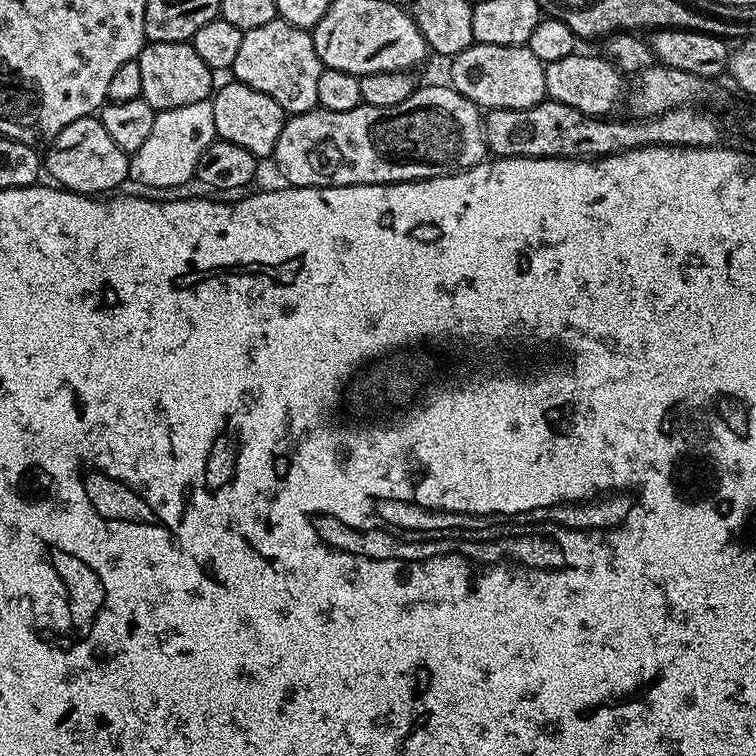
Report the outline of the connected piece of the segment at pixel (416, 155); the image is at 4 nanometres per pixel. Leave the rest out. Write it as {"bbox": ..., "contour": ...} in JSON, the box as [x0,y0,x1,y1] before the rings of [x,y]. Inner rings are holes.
{"bbox":[274,84,486,188],"contour":[[[444,84],[417,87],[410,98],[406,98],[406,102],[398,102],[398,106],[389,108],[362,102],[354,110],[331,112],[317,107],[310,112],[289,115],[282,126],[282,134],[278,136],[274,161],[280,167],[281,174],[288,179],[285,181],[298,188],[403,184],[405,180],[429,180],[432,176],[447,176],[450,172],[473,168],[486,156],[481,109],[458,94],[455,88]]]}

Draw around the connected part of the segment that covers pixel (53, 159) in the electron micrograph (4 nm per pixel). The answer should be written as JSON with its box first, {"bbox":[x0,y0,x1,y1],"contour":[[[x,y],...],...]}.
{"bbox":[42,115,129,198],"contour":[[[95,115],[83,116],[74,122],[70,122],[70,126],[66,126],[66,130],[59,132],[59,134],[50,141],[46,151],[42,156],[43,171],[47,173],[47,175],[49,172],[49,174],[56,179],[53,181],[55,181],[59,187],[66,188],[70,192],[78,192],[82,196],[96,198],[101,194],[111,193],[113,190],[116,190],[111,190],[111,188],[116,188],[123,180],[127,181],[129,179],[129,153],[118,150],[118,146],[114,146],[114,141],[110,139],[110,134],[106,134],[106,126],[102,126]]]}

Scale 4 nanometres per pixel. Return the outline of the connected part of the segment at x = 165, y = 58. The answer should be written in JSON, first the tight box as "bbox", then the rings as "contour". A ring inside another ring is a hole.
{"bbox":[138,42,214,112],"contour":[[[148,42],[138,57],[138,71],[142,73],[141,97],[157,112],[209,99],[214,92],[214,69],[206,66],[191,42]]]}

